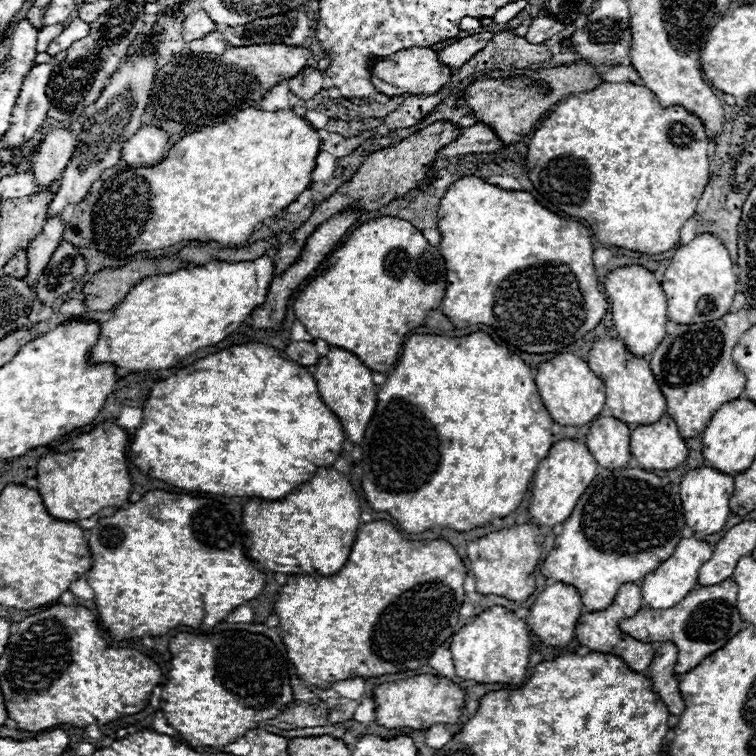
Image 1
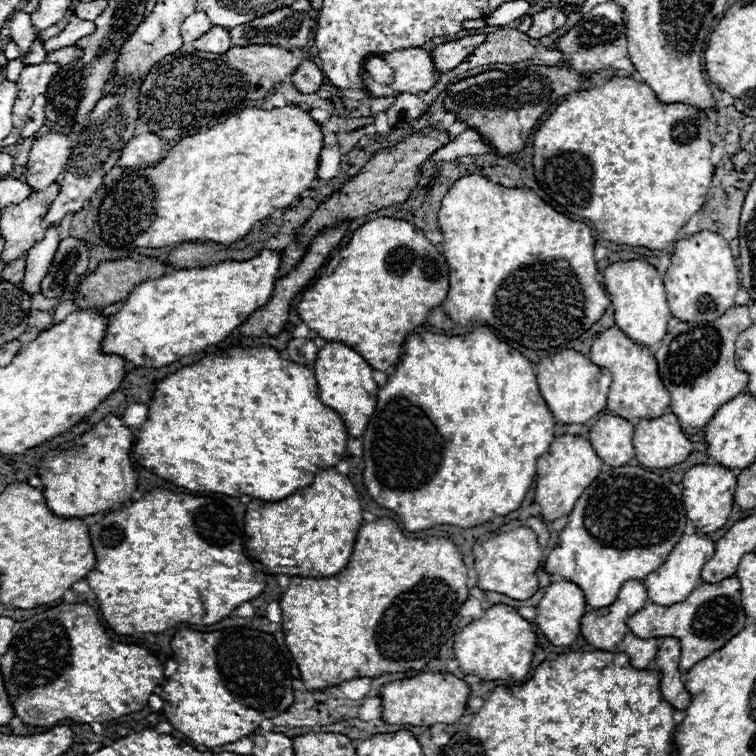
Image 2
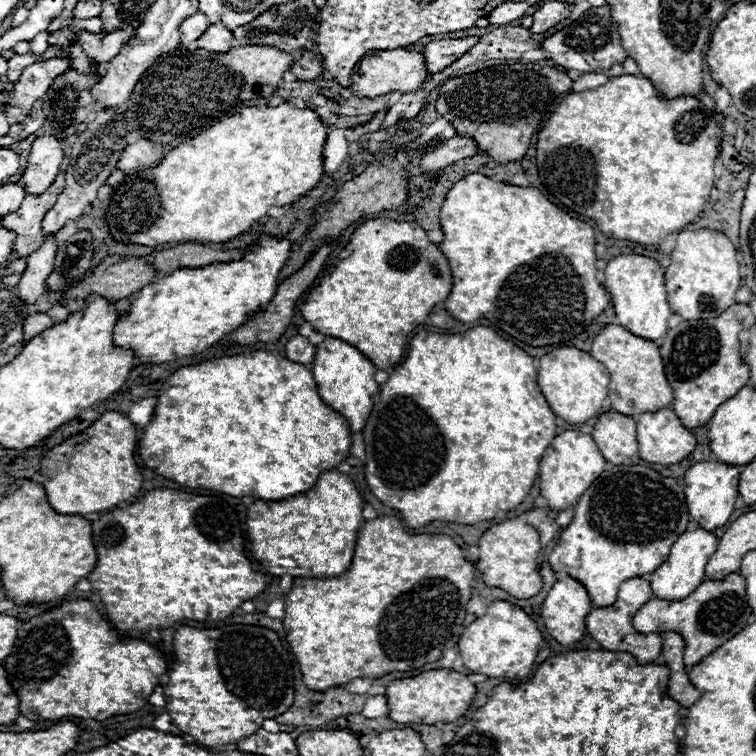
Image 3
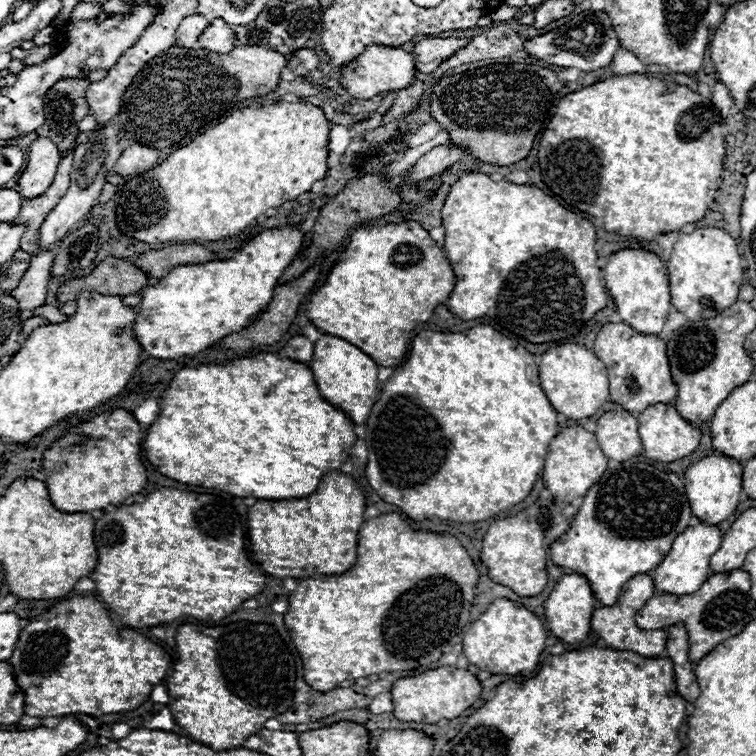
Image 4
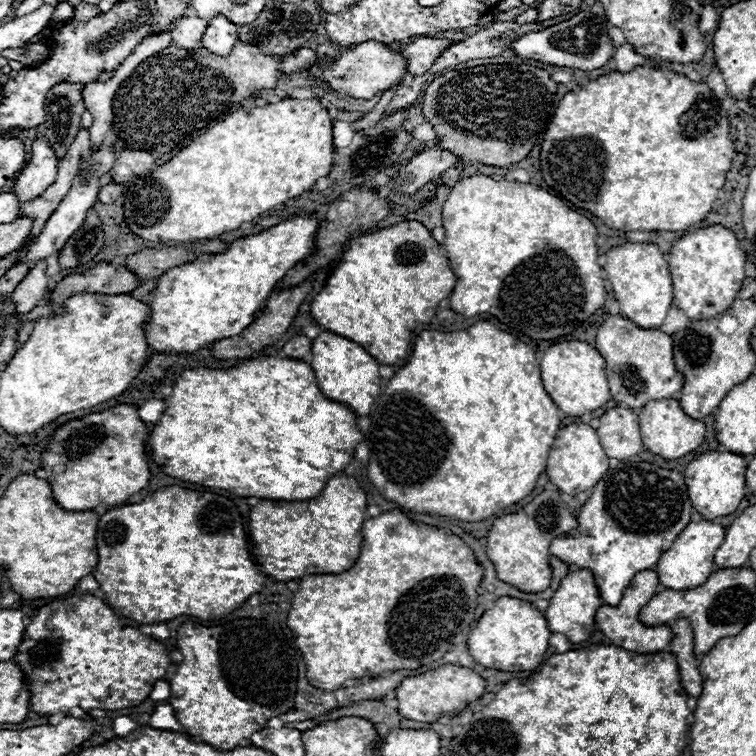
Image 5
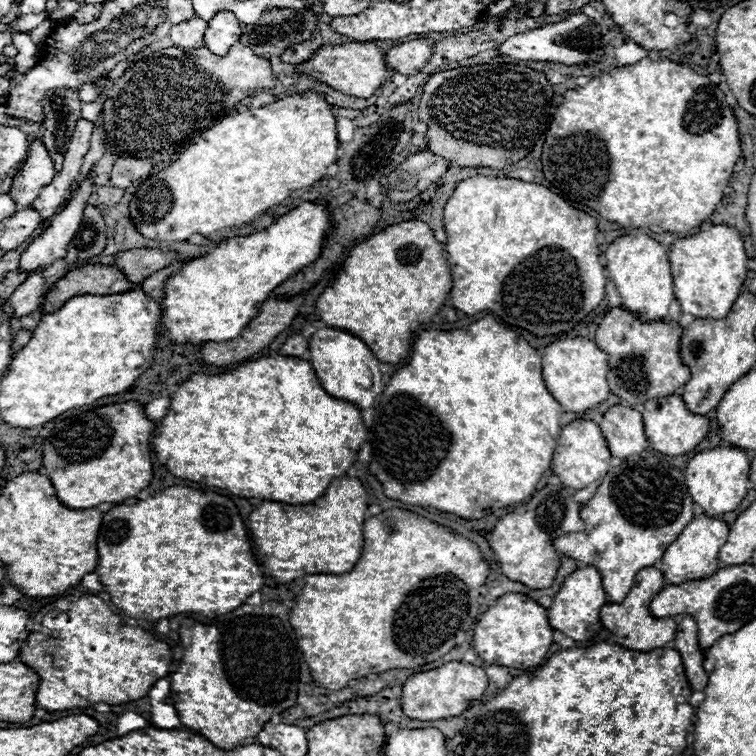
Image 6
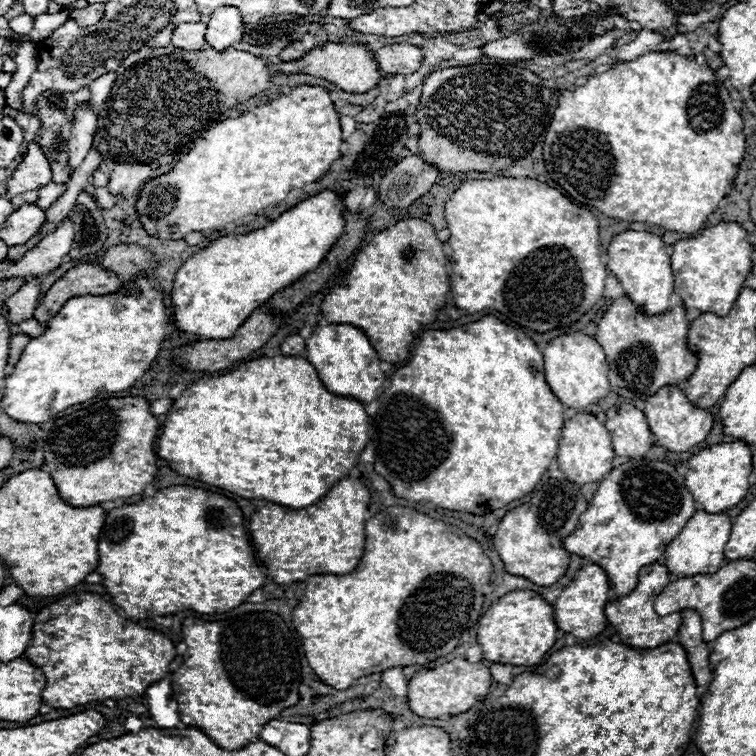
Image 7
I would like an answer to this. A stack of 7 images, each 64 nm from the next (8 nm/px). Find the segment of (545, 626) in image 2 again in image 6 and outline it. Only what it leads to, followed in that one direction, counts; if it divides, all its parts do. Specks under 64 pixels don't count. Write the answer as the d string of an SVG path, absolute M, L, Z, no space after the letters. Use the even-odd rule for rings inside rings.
M584 566L574 570L554 596L554 604L548 608L548 622L554 630L570 636L576 642L590 640L598 630L602 630L600 624L600 608L606 604L606 592L602 588L602 580L596 568Z

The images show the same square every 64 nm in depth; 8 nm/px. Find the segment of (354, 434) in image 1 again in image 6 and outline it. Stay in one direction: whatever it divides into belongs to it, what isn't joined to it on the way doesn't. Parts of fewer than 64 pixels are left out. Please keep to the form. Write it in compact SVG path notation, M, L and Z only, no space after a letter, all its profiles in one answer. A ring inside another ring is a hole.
M322 328L308 340L310 350L310 364L322 384L322 388L334 396L342 398L360 410L366 410L372 406L376 396L384 390L382 372L380 372L380 360L368 350L368 346L354 338L350 332L334 330L334 328Z

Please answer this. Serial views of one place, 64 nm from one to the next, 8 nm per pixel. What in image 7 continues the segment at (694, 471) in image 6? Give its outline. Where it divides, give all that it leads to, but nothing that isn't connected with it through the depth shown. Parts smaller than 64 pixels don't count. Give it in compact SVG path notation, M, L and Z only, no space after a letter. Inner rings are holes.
M724 442L706 448L690 458L686 472L686 488L708 514L718 514L734 508L740 500L744 500L750 488L750 474L752 474L752 450L742 442L730 444Z

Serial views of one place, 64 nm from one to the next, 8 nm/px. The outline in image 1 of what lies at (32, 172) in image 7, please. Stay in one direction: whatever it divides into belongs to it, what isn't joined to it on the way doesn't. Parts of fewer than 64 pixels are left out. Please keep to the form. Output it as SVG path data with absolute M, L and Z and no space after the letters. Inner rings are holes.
M56 128L52 132L46 132L30 168L34 172L34 178L38 180L38 186L52 186L52 182L62 176L66 164L76 150L76 144L78 136L70 130Z

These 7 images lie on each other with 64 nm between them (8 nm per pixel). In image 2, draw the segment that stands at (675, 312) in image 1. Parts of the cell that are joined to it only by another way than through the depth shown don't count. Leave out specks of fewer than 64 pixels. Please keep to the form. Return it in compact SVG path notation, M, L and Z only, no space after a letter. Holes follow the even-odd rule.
M698 232L690 240L678 240L672 262L664 274L664 290L670 314L680 322L716 320L732 308L738 292L738 272L728 242L714 232Z

